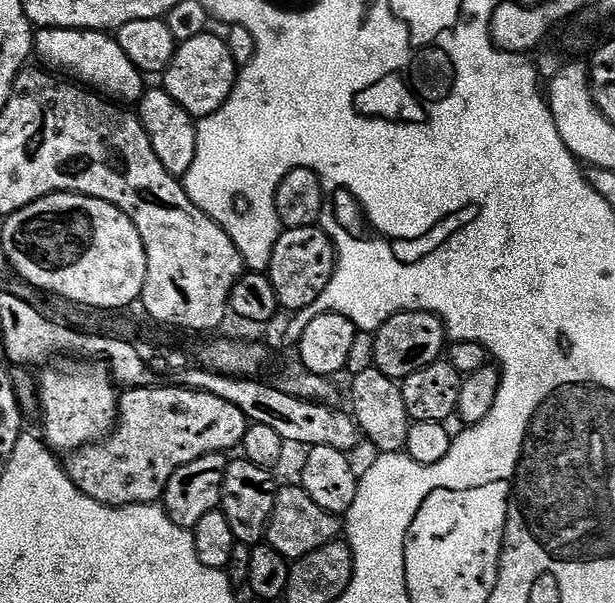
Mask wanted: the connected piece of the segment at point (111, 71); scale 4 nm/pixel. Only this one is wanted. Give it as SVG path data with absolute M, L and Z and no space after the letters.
M38 28L34 32L33 51L44 63L51 64L51 66L46 66L53 69L55 73L61 74L63 77L69 78L71 81L77 82L79 85L85 86L87 89L93 90L111 101L121 102L126 106L137 105L138 101L142 99L143 92L148 87L147 81L142 81L145 80L144 74L132 62L132 58L128 58L128 54L124 54L124 50L120 50L117 39L102 30Z

